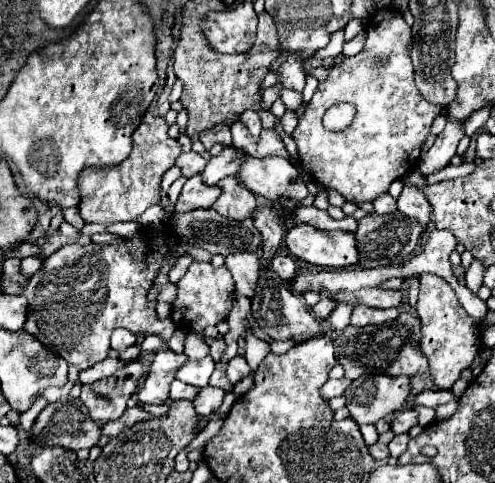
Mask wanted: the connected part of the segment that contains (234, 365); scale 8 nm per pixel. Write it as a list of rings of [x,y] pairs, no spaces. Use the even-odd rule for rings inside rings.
[[[236,356],[228,362],[228,378],[232,384],[238,384],[242,378],[246,378],[250,374],[250,366],[246,362],[244,356]]]

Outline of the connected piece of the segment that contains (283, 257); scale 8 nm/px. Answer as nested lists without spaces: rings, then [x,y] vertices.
[[[276,254],[272,260],[272,270],[282,278],[282,280],[292,280],[296,276],[296,262],[288,254]]]

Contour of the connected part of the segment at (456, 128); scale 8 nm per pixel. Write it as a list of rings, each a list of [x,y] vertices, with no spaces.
[[[446,122],[446,128],[442,130],[442,134],[436,136],[434,146],[420,156],[420,172],[424,176],[430,176],[450,164],[450,158],[456,154],[456,146],[462,136],[462,122]]]

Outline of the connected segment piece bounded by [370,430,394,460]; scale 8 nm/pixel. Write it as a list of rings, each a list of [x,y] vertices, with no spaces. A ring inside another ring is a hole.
[[[388,430],[388,432],[384,432],[384,434],[380,434],[380,438],[378,438],[378,442],[374,444],[374,446],[370,446],[370,454],[376,458],[376,460],[386,460],[390,454],[388,454],[388,444],[390,444],[390,440],[394,438],[394,434],[392,434],[392,430]]]

